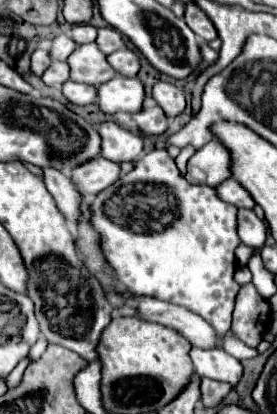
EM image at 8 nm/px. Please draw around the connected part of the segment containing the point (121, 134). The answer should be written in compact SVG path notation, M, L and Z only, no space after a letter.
M116 122L98 124L98 134L102 138L100 156L112 162L132 162L142 154L142 136L118 126Z

